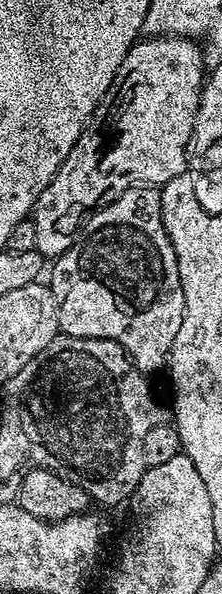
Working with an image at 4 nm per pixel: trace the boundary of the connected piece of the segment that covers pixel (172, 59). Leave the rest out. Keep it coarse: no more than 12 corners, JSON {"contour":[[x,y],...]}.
{"contour":[[133,42],[30,215],[72,247],[132,186],[187,171],[205,55]]}

